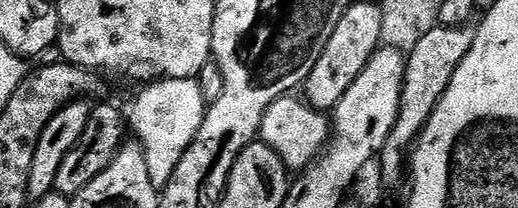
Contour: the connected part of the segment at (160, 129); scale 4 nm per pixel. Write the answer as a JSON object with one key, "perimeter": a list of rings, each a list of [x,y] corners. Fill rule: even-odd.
{"perimeter":[[[175,78],[174,80],[159,80],[150,83],[137,96],[137,101],[133,104],[133,120],[131,116],[131,128],[137,131],[136,139],[142,148],[145,149],[147,158],[147,171],[151,174],[151,182],[158,190],[169,183],[171,174],[175,174],[175,166],[179,166],[179,158],[195,142],[195,134],[199,134],[199,126],[203,126],[205,109],[207,103],[204,98],[203,90],[200,89],[200,82],[197,78],[188,80],[187,78]]]}

